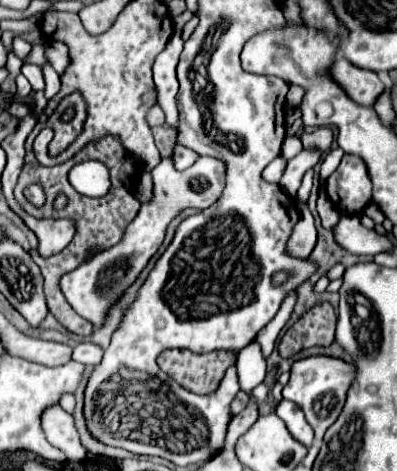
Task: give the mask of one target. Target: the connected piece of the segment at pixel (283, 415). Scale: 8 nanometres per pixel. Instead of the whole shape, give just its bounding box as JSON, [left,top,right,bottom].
[276,399,314,447]

